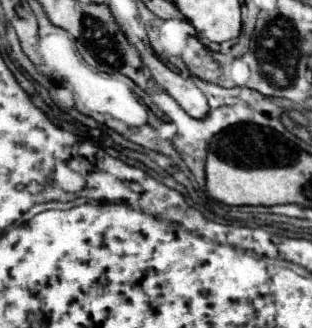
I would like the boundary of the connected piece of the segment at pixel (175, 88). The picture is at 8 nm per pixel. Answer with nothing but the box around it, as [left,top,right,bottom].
[132,40,208,118]

